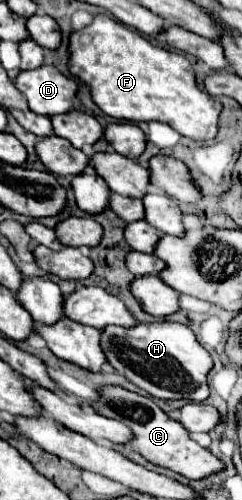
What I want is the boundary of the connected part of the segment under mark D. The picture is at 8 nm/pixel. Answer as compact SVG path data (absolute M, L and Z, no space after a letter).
M48 64L40 66L38 70L20 72L16 88L28 98L30 110L42 116L70 112L78 94L76 80L66 78L56 66Z

